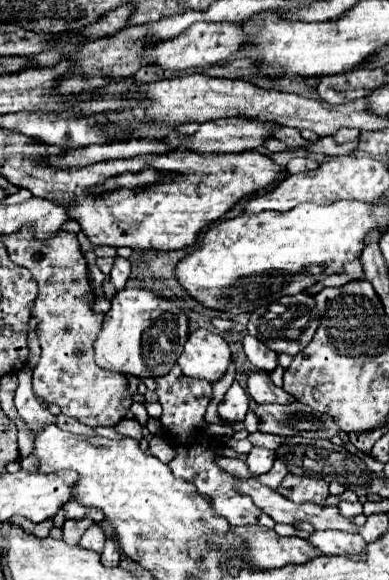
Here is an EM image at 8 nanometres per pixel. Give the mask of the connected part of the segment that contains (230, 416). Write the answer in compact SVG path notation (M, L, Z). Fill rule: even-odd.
M234 382L230 386L230 390L226 392L224 400L218 404L218 414L220 414L220 420L226 422L226 424L234 424L234 422L242 422L246 418L246 412L248 412L248 394L244 392L244 388Z

